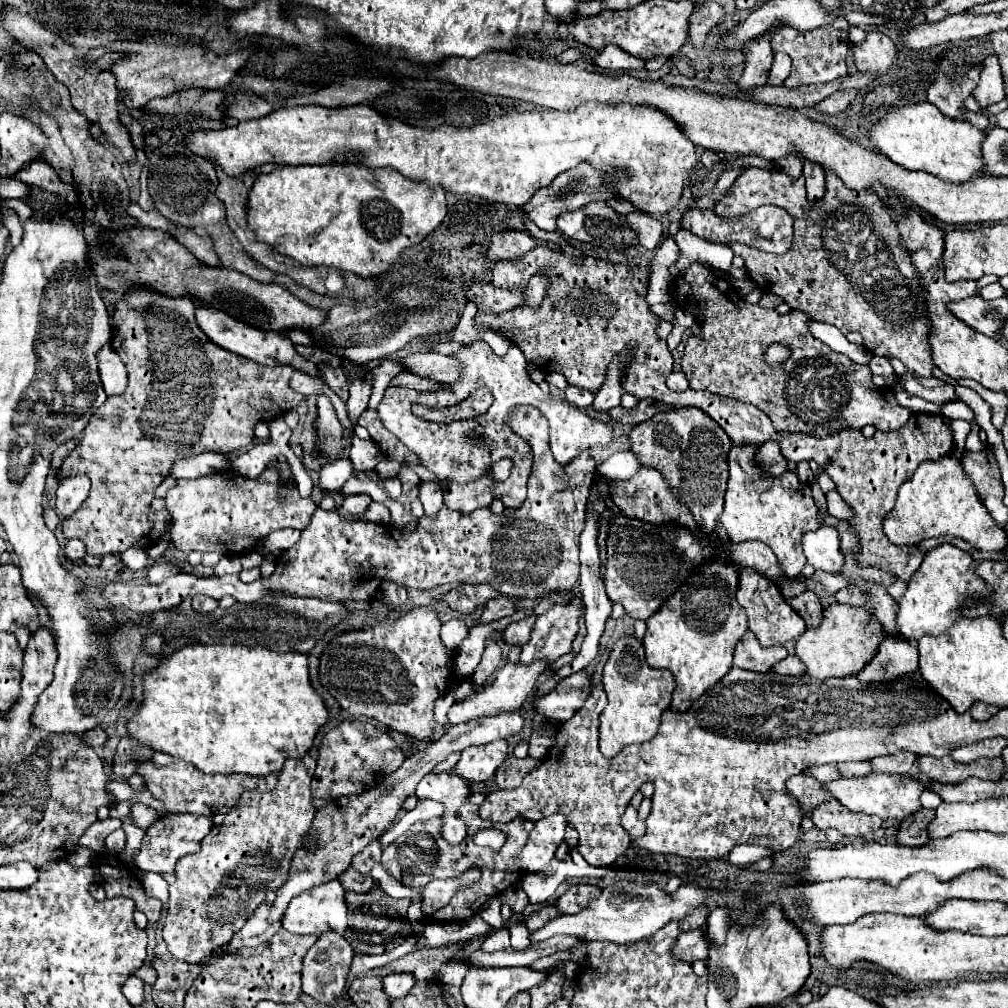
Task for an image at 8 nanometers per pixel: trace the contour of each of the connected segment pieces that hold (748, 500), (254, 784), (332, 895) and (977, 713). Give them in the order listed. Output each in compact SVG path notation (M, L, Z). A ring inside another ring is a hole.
M753 445L731 449L725 509L719 521L733 543L741 543L741 541L767 543L777 555L781 571L789 579L795 579L801 573L803 565L807 563L801 551L801 533L815 531L821 525L817 515L817 505L811 497L811 487L807 483L801 483L795 473L785 471L779 477L771 477L771 475L763 477L763 473L755 469L755 457L753 457L755 449L757 447Z
M141 761L137 765L137 773L145 777L147 789L153 793L157 801L165 805L169 813L197 813L197 815L219 815L231 811L235 803L239 801L239 795L249 789L259 789L259 791L272 791L277 784L275 775L259 777L255 779L253 775L203 775L195 765L175 761L165 767L155 767L153 761Z
M323 883L319 887L313 887L309 891L297 895L295 899L291 899L291 903L283 915L283 927L289 933L297 933L297 935L307 935L307 933L325 935L329 931L345 935L347 911L349 909L347 909L347 901L345 901L345 889L341 887L341 883Z
M975 703L973 707L971 707L971 715L973 715L973 719L977 719L977 721L987 721L987 719L991 719L991 715L995 715L999 711L999 707L989 707L987 703Z

